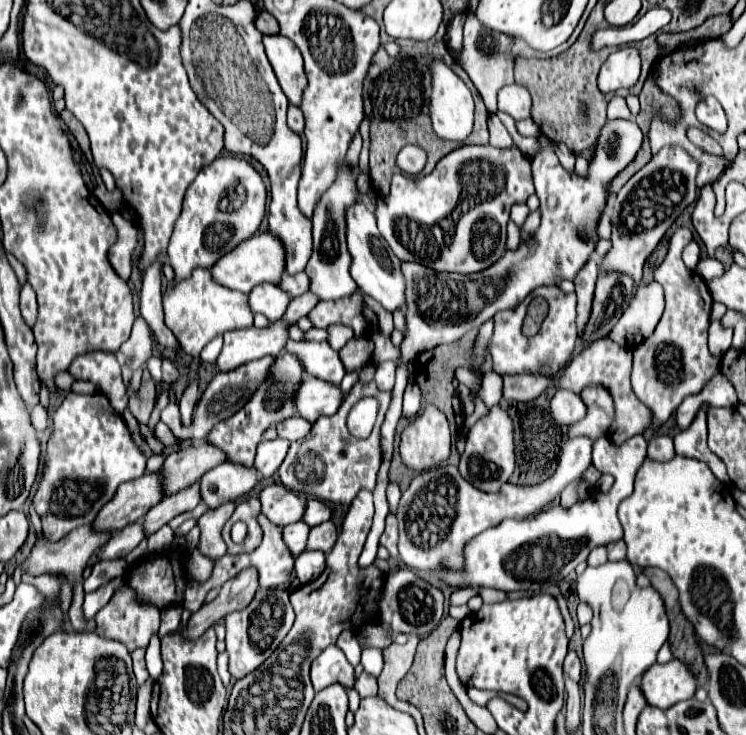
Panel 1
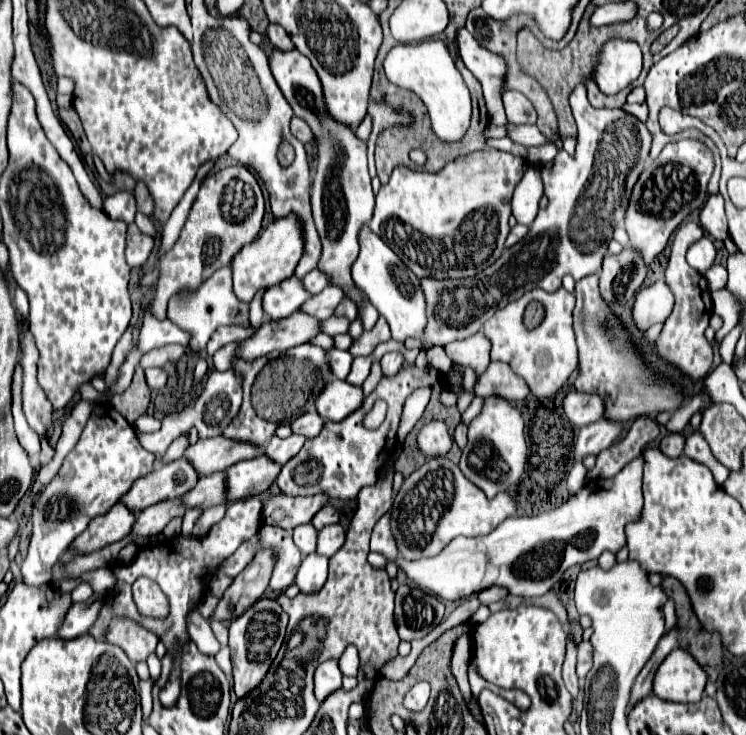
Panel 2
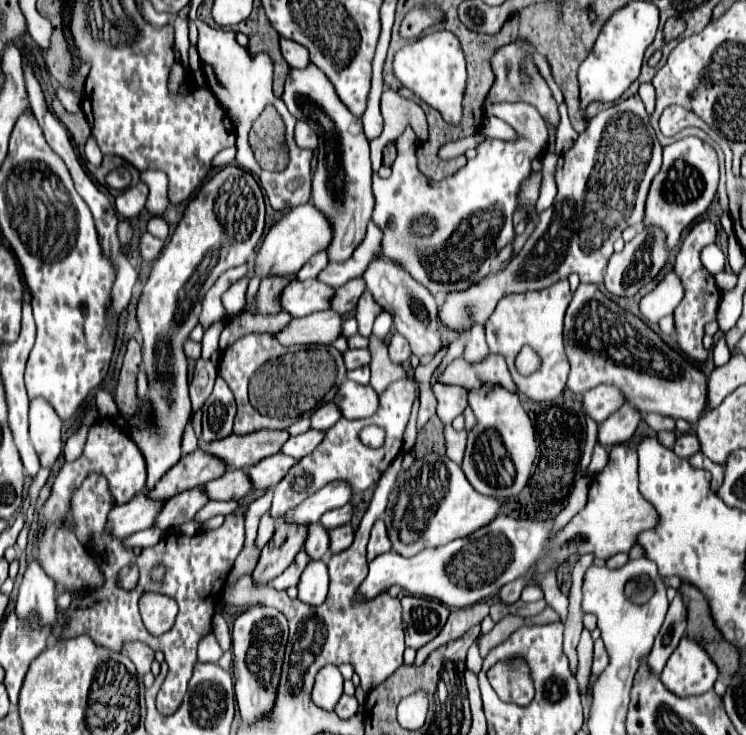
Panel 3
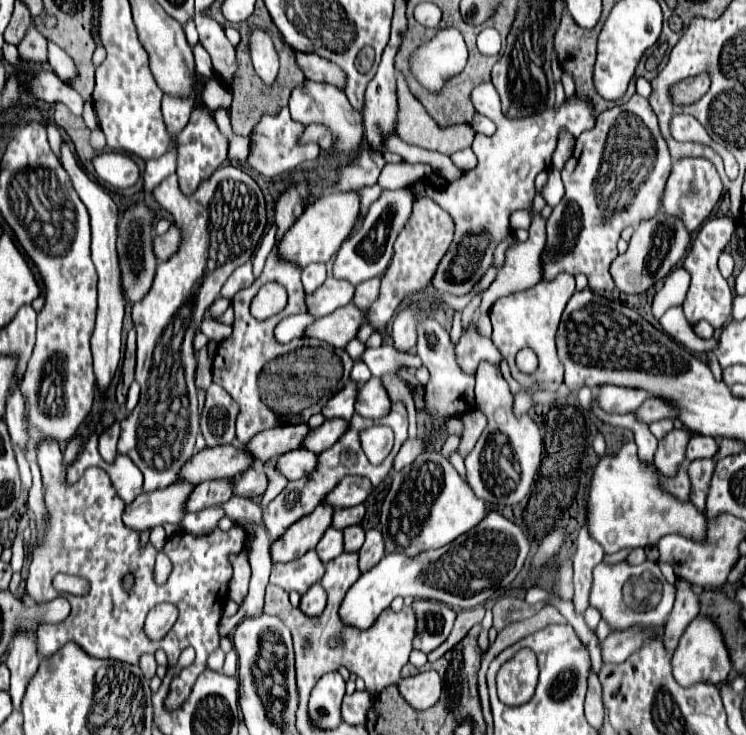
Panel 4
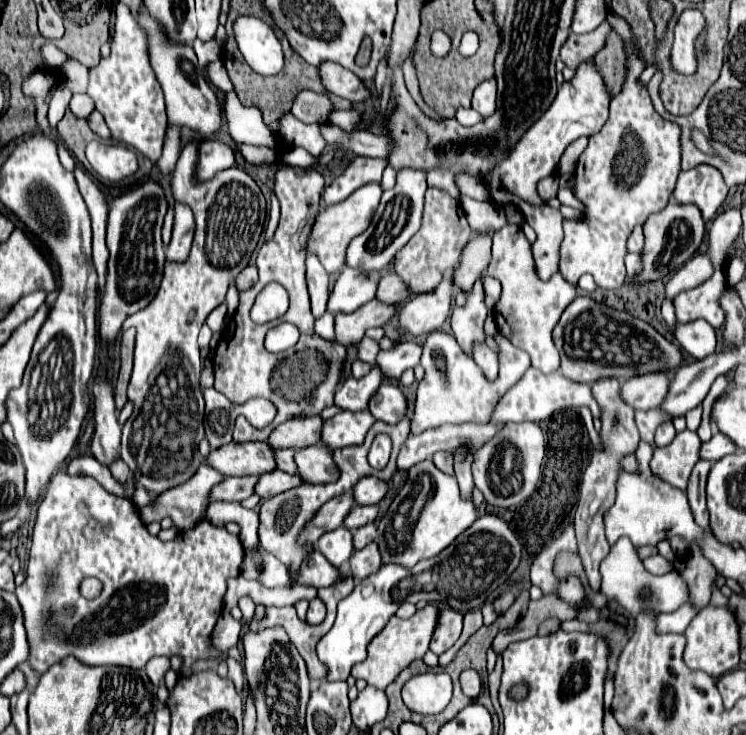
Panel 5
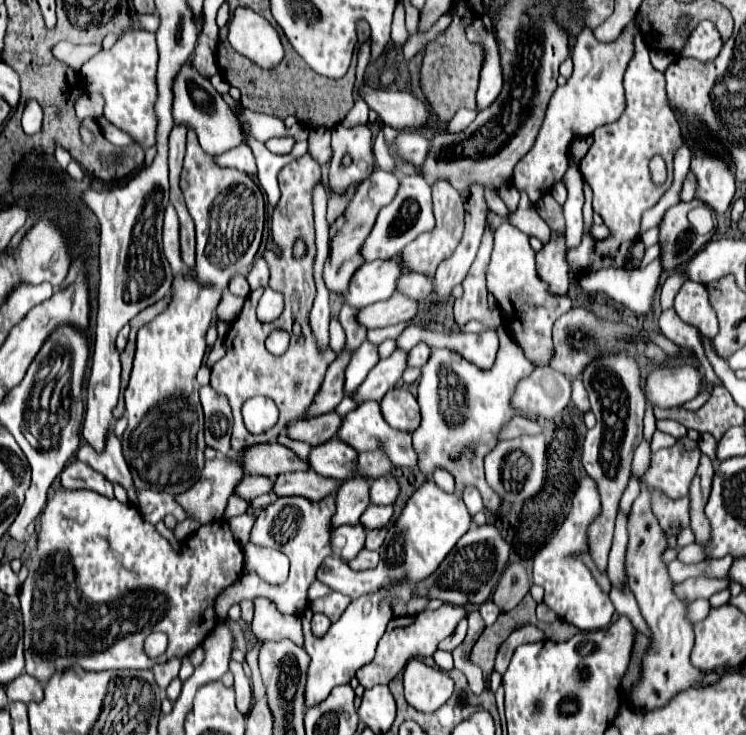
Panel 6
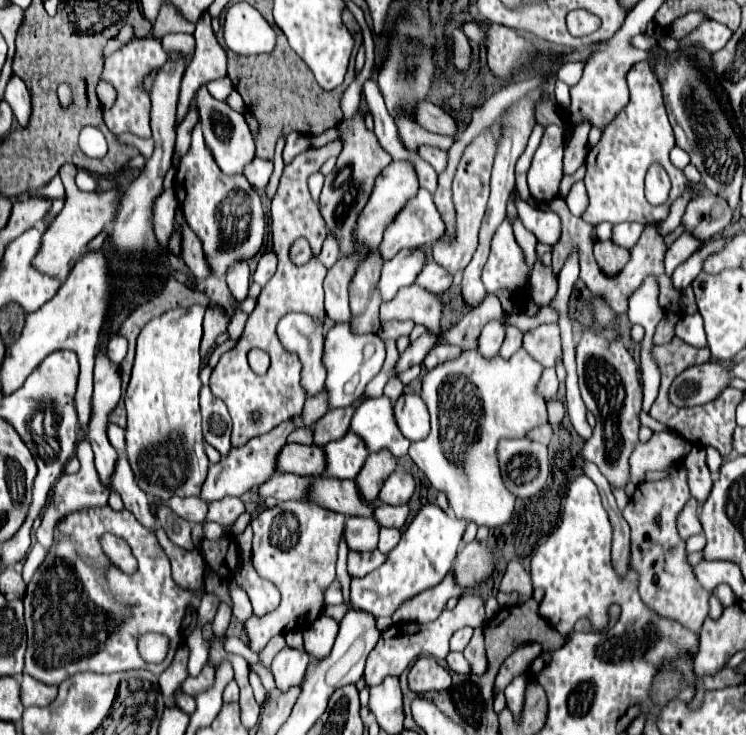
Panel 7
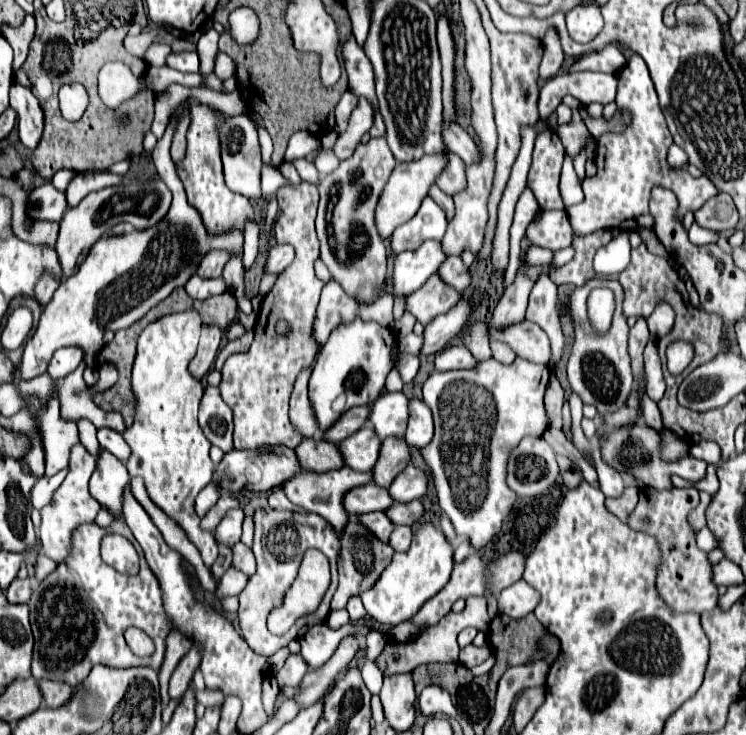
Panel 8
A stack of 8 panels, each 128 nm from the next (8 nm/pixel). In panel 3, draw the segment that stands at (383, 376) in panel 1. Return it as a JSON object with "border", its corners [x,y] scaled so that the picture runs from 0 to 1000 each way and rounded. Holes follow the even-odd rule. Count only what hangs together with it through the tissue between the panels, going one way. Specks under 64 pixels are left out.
{"border":[[[528,454],[525,463],[523,463],[523,468],[520,468],[520,479],[523,479],[525,493],[542,495],[542,493],[550,487],[547,463],[544,463],[544,460],[536,460],[536,454]]]}

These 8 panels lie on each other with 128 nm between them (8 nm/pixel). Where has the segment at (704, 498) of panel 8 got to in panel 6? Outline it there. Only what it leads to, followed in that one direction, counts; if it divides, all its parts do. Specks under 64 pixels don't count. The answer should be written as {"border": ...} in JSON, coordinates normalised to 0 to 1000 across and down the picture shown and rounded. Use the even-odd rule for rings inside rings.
{"border":[[[874,667],[874,694],[879,697],[885,716],[895,729],[909,729],[925,716],[925,678],[895,680],[885,669]]]}

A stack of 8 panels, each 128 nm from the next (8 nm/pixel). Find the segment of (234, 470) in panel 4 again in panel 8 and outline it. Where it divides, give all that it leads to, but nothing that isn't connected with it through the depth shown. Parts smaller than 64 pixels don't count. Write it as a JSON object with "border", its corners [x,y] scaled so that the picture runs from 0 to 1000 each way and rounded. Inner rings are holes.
{"border":[[[421,596],[405,599],[402,607],[397,610],[397,618],[399,618],[402,634],[418,642],[442,642],[442,639],[461,634],[453,607],[434,596],[432,599],[421,599]]]}

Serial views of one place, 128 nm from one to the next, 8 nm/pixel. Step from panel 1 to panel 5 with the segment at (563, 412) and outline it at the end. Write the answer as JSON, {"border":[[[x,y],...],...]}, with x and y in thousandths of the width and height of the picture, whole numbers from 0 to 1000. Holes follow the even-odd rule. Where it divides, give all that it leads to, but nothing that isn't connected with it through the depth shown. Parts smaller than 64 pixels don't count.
{"border":[[[869,506],[855,509],[834,520],[834,541],[853,558],[874,558],[885,555],[895,536],[898,512],[893,506]]]}

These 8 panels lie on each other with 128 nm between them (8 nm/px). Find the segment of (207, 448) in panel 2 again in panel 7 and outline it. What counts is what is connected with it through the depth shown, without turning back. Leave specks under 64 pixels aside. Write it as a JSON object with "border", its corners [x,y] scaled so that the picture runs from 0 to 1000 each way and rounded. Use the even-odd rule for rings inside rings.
{"border":[[[475,552],[469,555],[456,555],[456,558],[442,558],[440,563],[434,563],[421,582],[421,601],[424,607],[437,607],[445,599],[456,599],[466,590],[466,580],[472,571],[472,563],[477,561]]]}

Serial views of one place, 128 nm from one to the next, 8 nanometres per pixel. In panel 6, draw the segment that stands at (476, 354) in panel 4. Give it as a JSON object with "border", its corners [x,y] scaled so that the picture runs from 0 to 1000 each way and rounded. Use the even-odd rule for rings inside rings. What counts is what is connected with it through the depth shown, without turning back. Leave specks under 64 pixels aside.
{"border":[[[651,310],[646,321],[646,332],[641,337],[641,348],[619,384],[622,400],[609,414],[609,433],[614,444],[622,444],[630,435],[643,435],[651,444],[670,444],[668,424],[657,424],[654,419],[651,411],[654,395],[649,381],[649,367],[657,356],[657,343],[660,343],[660,321],[662,321],[660,310]]]}

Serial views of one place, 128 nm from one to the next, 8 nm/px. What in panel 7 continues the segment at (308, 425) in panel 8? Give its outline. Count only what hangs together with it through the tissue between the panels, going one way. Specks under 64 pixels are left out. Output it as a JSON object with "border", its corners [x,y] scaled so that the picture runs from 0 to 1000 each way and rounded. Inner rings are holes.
{"border":[[[383,427],[373,438],[370,452],[378,471],[399,482],[405,493],[405,525],[410,541],[429,536],[434,531],[437,517],[437,503],[432,498],[432,473],[434,473],[432,444],[416,430]]]}

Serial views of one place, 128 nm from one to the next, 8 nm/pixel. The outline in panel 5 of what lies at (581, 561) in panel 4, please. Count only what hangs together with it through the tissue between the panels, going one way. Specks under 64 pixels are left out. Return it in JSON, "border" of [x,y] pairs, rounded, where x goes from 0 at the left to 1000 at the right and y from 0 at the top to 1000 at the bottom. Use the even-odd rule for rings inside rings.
{"border":[[[804,514],[794,522],[794,539],[799,539],[799,547],[804,547],[804,555],[810,558],[810,563],[804,566],[807,571],[807,585],[804,590],[804,601],[807,610],[804,612],[794,612],[794,629],[788,631],[783,650],[780,650],[780,664],[777,664],[777,683],[775,683],[775,694],[772,694],[772,735],[775,735],[775,751],[777,759],[783,765],[786,773],[786,784],[794,800],[804,800],[804,765],[810,762],[810,756],[818,748],[818,740],[812,735],[812,724],[810,724],[810,694],[815,694],[815,688],[820,688],[820,683],[826,680],[826,653],[834,642],[834,631],[831,626],[839,618],[850,618],[858,601],[858,588],[855,580],[850,574],[850,563],[853,558],[847,558],[847,552],[842,552],[834,541],[831,541],[831,517],[828,514]]]}

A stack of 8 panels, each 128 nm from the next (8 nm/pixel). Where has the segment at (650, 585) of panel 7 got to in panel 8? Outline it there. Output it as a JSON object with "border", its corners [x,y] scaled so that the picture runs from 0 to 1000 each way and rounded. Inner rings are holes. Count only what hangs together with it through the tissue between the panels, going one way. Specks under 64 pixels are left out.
{"border":[[[861,664],[858,683],[842,705],[842,716],[882,732],[887,746],[887,773],[882,781],[879,800],[890,819],[903,830],[925,830],[925,833],[946,833],[957,830],[962,819],[962,800],[954,789],[954,767],[949,754],[938,751],[933,743],[933,724],[922,710],[922,699],[938,686],[936,667],[930,664],[901,664],[901,667],[877,667]]]}

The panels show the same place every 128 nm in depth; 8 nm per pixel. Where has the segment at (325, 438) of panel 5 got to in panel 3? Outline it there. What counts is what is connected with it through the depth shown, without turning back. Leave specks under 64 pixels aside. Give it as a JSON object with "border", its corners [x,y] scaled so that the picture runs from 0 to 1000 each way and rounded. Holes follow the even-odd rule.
{"border":[[[413,585],[408,590],[391,593],[381,607],[378,615],[394,623],[408,623],[413,618],[418,618],[418,612],[424,612],[424,607],[429,607],[429,601],[434,599],[434,588],[432,585]]]}

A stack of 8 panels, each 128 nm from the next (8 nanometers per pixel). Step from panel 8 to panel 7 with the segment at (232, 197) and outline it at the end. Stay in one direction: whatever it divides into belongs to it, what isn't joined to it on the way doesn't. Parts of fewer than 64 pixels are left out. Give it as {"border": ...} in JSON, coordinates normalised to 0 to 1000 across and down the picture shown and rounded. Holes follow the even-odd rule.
{"border":[[[263,169],[257,177],[257,196],[255,196],[252,210],[244,212],[244,218],[241,218],[233,256],[236,256],[236,267],[241,275],[241,283],[247,286],[252,307],[271,327],[271,335],[273,335],[273,343],[276,343],[276,351],[279,351],[279,359],[282,359],[287,376],[295,378],[303,373],[303,365],[311,362],[314,356],[343,348],[343,343],[351,335],[354,313],[357,313],[349,267],[332,250],[332,245],[327,239],[298,237],[298,231],[290,226],[290,218],[284,215],[284,207],[279,204],[279,199],[273,193],[268,169]],[[311,261],[322,261],[322,275],[324,275],[324,280],[330,278],[332,291],[324,294],[324,302],[322,302],[322,294],[316,291],[316,313],[298,313],[295,294],[292,294],[292,291],[298,291],[295,280]]]}

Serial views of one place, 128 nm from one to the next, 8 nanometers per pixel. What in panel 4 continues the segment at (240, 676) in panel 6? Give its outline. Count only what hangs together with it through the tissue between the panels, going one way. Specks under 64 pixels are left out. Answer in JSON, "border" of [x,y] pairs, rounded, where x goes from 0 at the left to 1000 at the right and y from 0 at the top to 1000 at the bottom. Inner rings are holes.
{"border":[[[311,884],[311,887],[303,890],[300,917],[303,917],[303,920],[316,920],[316,912],[319,912],[319,890],[316,890],[316,884]]]}

